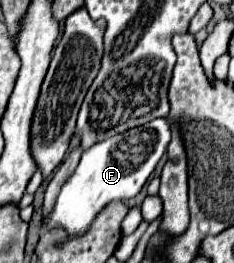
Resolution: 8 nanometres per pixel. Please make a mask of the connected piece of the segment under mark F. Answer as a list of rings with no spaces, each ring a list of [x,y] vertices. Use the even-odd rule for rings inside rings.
[[[156,118],[150,120],[150,124],[136,126],[124,134],[116,134],[108,140],[102,140],[82,152],[80,164],[76,172],[68,178],[68,182],[62,186],[54,212],[50,218],[42,224],[44,230],[48,228],[64,228],[70,236],[84,234],[88,226],[92,224],[94,216],[112,200],[130,200],[134,198],[150,174],[154,172],[156,164],[164,156],[168,142],[170,142],[170,120],[168,118]]]

